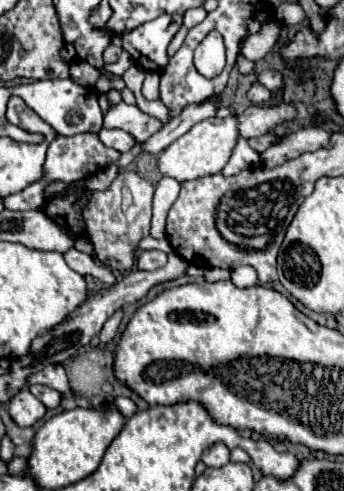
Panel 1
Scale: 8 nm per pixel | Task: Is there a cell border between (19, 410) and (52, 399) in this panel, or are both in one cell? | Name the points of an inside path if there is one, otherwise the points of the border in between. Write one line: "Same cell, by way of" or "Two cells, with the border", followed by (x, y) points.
Two cells, with the border (29, 388), (31, 394), (38, 398), (38, 400), (40, 400), (40, 402), (42, 402), (42, 404), (44, 404), (44, 406), (46, 406), (47, 409)

